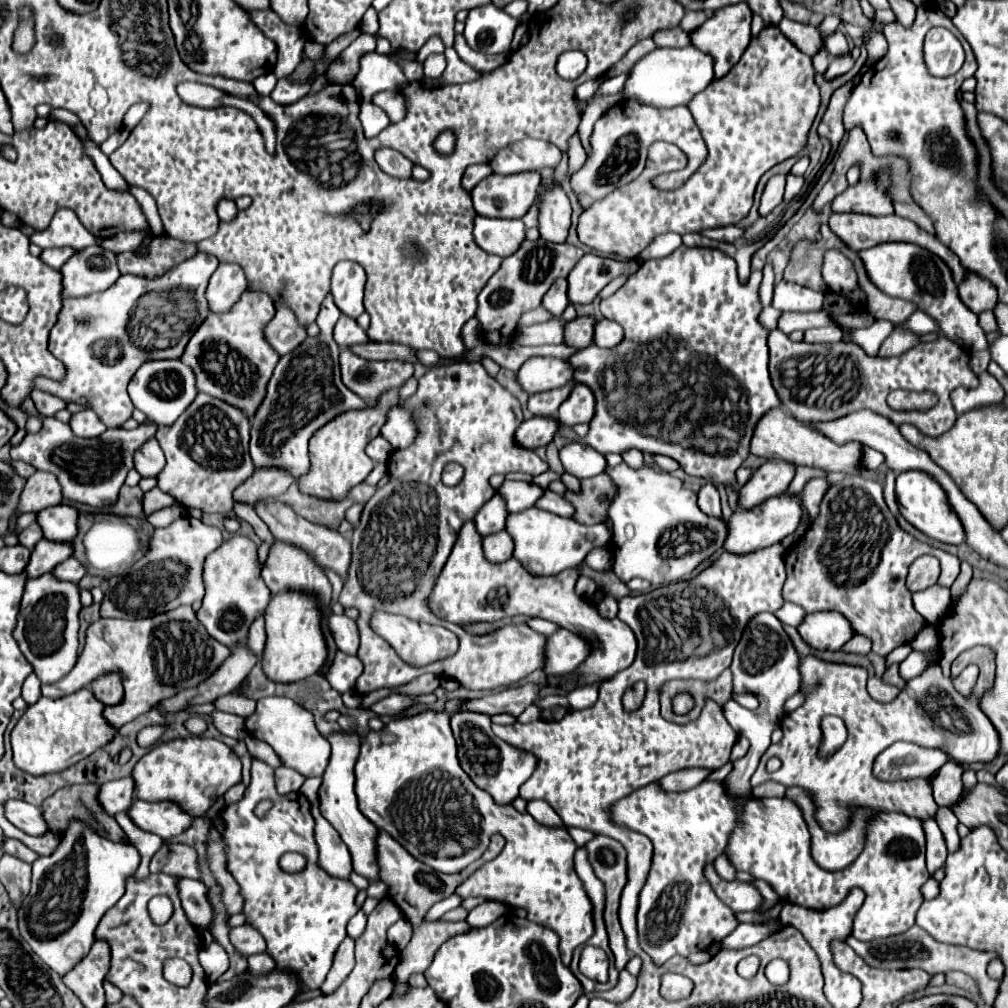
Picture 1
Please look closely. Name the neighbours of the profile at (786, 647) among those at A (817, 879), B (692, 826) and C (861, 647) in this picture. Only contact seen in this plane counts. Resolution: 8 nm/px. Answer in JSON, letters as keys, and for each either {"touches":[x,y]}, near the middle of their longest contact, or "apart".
{"A":{"touches":[744,808]},"B":{"touches":[729,799]},"C":"apart"}

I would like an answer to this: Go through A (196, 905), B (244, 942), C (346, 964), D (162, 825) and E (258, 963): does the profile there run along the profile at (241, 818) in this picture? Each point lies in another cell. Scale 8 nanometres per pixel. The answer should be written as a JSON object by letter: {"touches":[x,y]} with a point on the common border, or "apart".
{"A":"apart","B":{"touches":[259,932]},"C":{"touches":[332,961]},"D":"apart","E":{"touches":[272,957]}}

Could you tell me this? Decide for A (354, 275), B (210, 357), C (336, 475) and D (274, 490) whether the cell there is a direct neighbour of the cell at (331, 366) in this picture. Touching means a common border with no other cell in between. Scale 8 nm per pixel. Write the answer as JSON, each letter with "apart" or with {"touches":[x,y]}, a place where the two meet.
{"A":{"touches":[336,304]},"B":{"touches":[266,388]},"C":{"touches":[321,427]},"D":{"touches":[280,467]}}

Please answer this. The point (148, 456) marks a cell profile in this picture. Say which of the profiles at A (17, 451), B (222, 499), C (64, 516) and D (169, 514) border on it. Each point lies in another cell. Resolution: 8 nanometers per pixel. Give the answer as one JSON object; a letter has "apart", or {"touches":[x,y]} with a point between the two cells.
{"A":{"touches":[139,447]},"B":{"touches":[163,454]},"C":"apart","D":"apart"}

